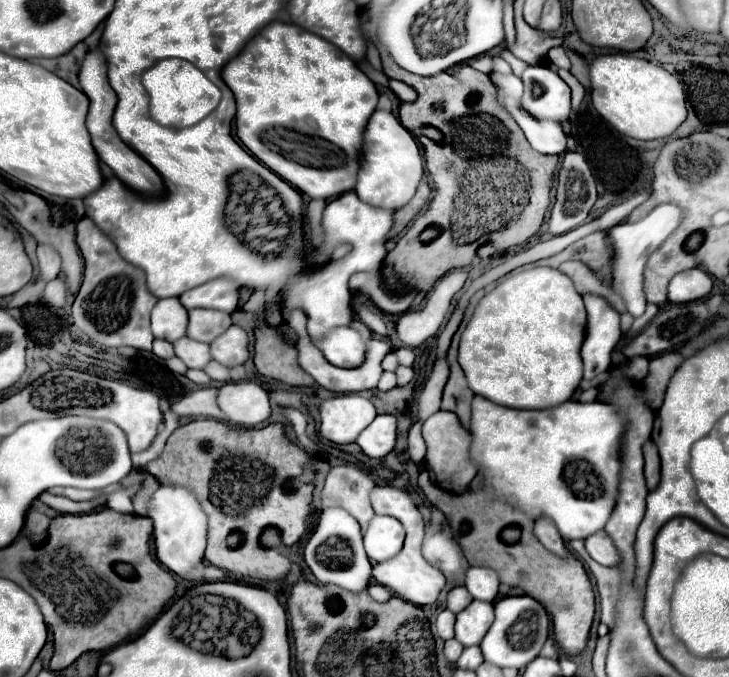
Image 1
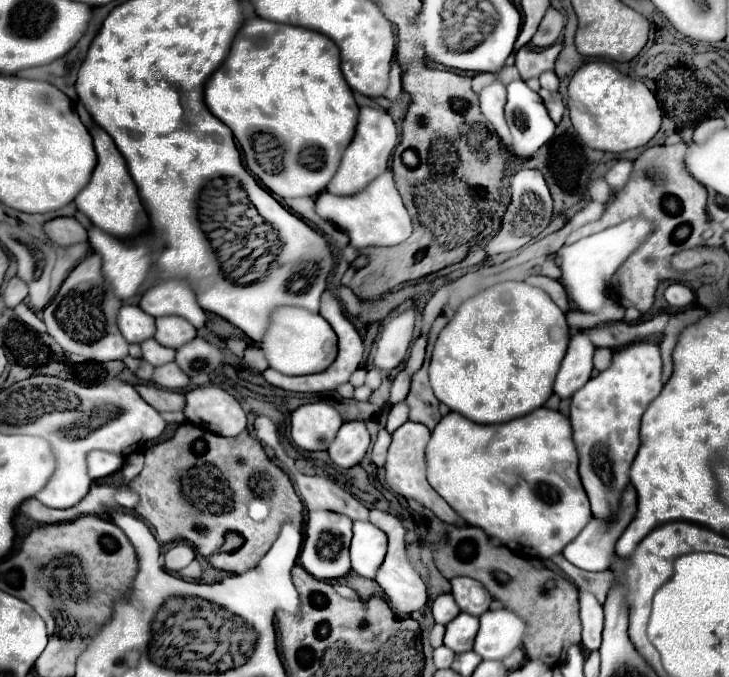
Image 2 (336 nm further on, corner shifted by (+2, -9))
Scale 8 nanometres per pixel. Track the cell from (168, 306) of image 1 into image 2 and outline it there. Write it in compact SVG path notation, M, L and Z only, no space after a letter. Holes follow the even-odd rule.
M123 305L117 313L117 327L123 337L131 337L129 343L143 343L143 339L151 339L155 335L155 319L151 315L143 315L135 305Z

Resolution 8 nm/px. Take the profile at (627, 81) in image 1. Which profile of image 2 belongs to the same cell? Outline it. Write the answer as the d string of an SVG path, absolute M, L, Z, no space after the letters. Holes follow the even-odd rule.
M589 61L581 65L567 87L567 109L579 141L591 149L623 153L643 147L661 127L661 109L641 79L623 75L607 61Z

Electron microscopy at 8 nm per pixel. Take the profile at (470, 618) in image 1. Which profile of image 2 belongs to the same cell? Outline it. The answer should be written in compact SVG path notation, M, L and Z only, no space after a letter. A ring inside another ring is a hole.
M459 613L453 621L447 623L443 645L455 653L465 653L473 649L473 639L479 629L479 617Z

